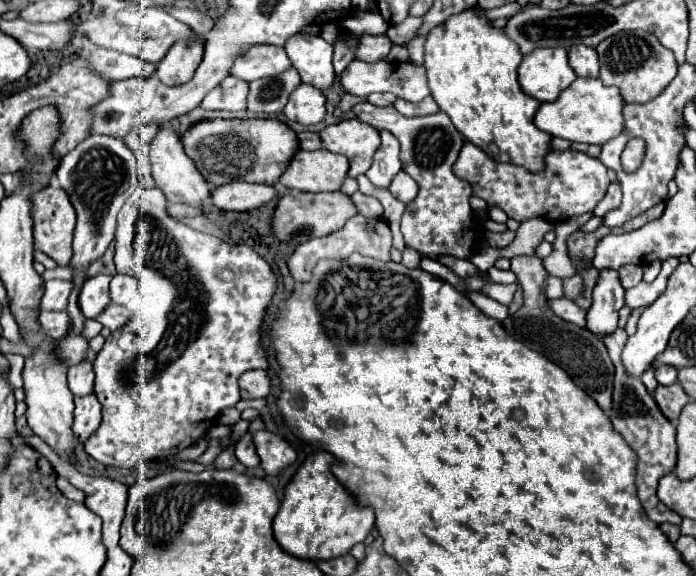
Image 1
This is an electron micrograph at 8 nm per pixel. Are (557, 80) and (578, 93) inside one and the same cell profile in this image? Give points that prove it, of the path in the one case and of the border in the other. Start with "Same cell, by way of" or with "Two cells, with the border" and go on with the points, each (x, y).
Two cells, with the border (541, 102), (555, 101), (562, 94), (562, 91), (565, 91), (568, 87), (571, 87), (571, 84), (577, 78)

